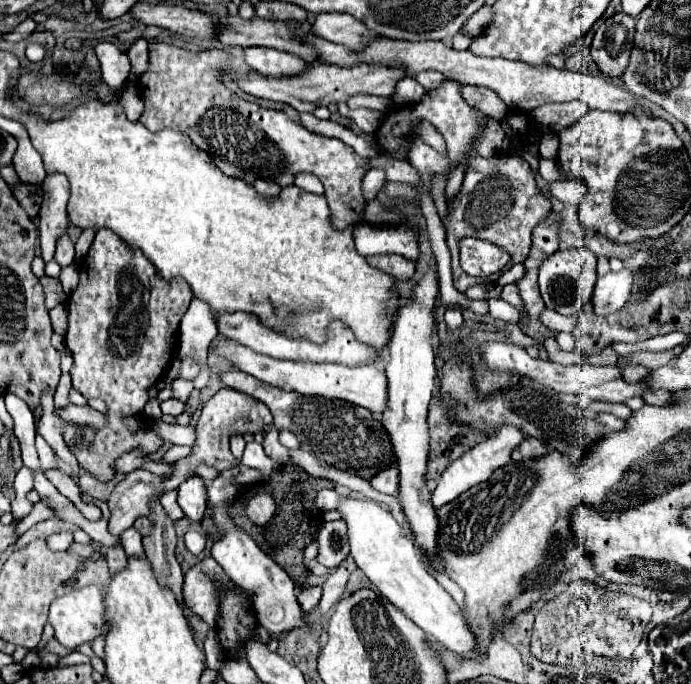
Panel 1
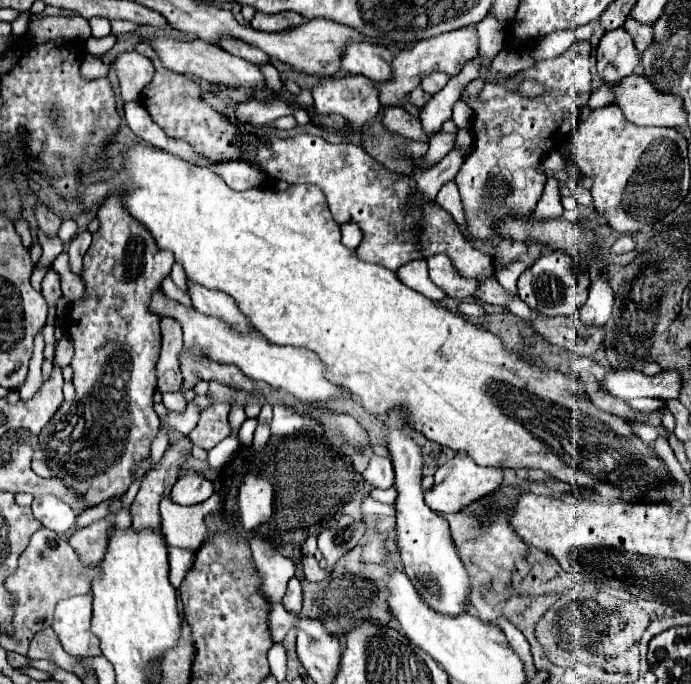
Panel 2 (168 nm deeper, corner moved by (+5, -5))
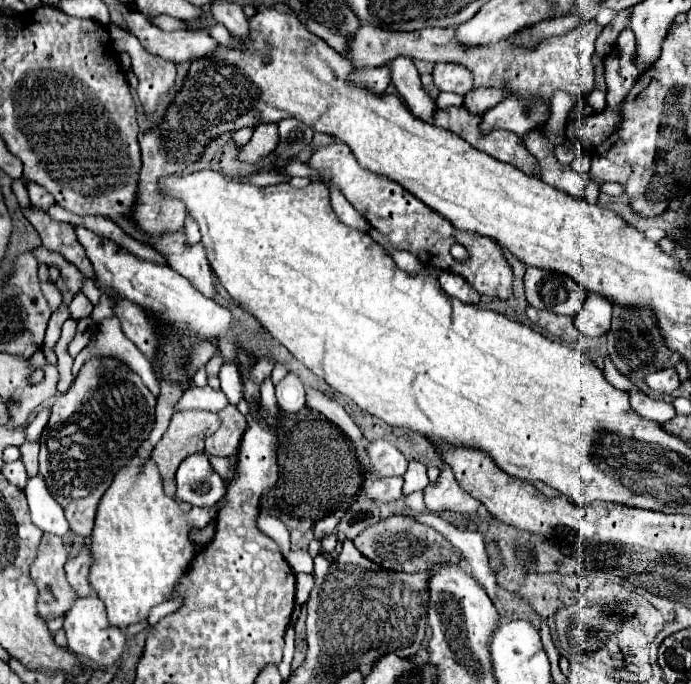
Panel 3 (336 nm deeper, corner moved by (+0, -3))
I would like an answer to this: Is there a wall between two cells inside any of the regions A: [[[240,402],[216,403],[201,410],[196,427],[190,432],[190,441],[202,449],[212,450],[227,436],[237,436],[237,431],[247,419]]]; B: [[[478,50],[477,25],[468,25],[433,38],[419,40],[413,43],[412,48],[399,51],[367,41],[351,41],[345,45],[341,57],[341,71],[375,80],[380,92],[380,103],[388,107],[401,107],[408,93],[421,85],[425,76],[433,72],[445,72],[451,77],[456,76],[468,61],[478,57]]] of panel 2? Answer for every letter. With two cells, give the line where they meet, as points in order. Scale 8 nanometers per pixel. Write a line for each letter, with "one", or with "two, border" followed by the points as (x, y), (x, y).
A: two, border (231, 403), (228, 412), (231, 434)
B: two, border (396, 51), (391, 64), (392, 75), (387, 80), (381, 80), (377, 83)

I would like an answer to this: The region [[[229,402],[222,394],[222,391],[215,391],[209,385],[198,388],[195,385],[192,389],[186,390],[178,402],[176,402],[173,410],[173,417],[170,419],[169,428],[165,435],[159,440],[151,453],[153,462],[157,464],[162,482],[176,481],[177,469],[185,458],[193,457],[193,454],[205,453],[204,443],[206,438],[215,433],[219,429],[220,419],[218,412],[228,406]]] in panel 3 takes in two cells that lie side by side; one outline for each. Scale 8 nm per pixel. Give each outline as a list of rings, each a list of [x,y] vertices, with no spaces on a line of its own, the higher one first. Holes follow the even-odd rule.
[[[195,385],[192,389],[186,390],[178,402],[176,402],[173,410],[188,411],[188,410],[203,410],[208,412],[218,413],[228,406],[229,402],[222,394],[222,391],[215,391],[209,385],[198,388]]]
[[[203,410],[175,411],[170,419],[167,432],[153,448],[150,457],[157,464],[162,482],[176,481],[177,469],[185,458],[193,457],[193,454],[205,453],[205,440],[219,429],[219,425],[218,413]]]

